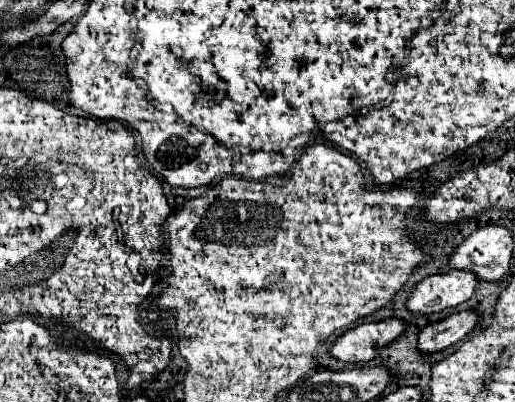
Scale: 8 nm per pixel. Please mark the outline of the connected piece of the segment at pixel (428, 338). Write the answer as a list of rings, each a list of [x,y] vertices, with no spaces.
[[[460,311],[450,315],[444,321],[426,325],[416,341],[416,349],[422,355],[444,351],[450,345],[456,345],[460,339],[464,339],[476,325],[478,315],[474,311]]]

